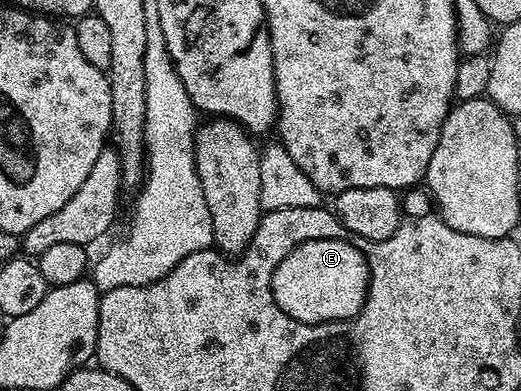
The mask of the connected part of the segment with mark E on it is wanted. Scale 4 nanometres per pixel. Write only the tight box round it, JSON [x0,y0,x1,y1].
[273,231,373,329]

